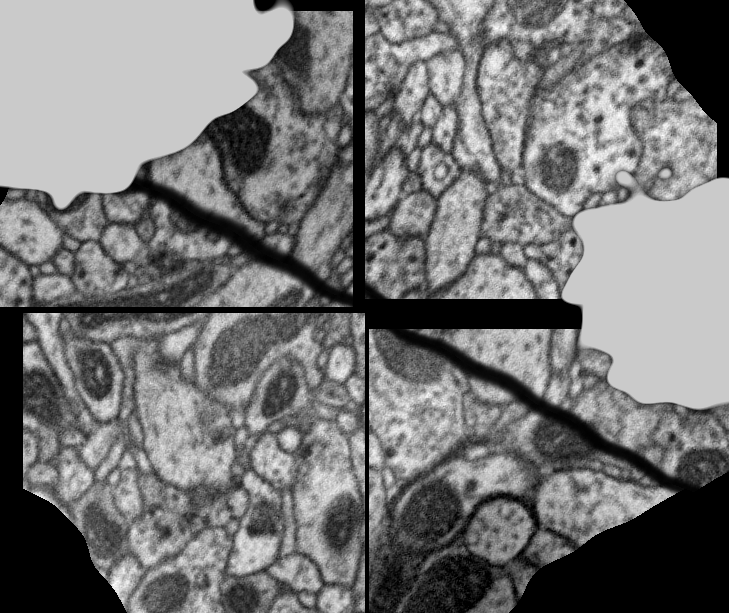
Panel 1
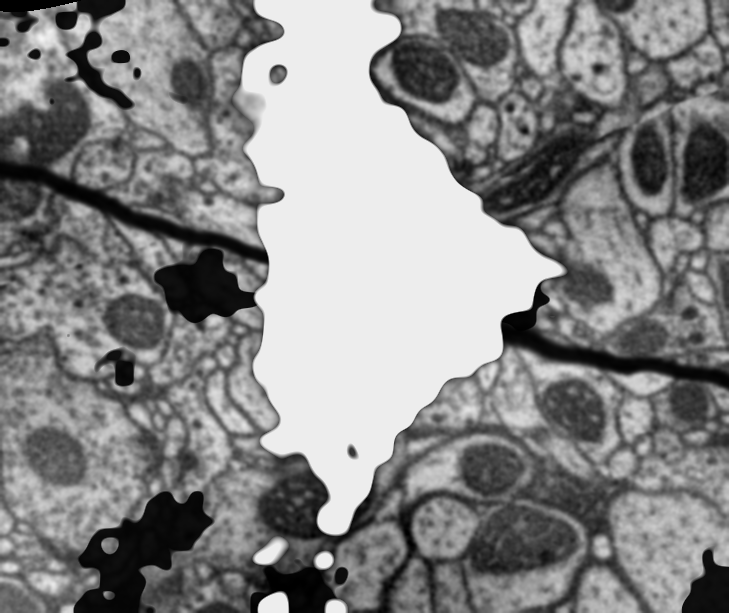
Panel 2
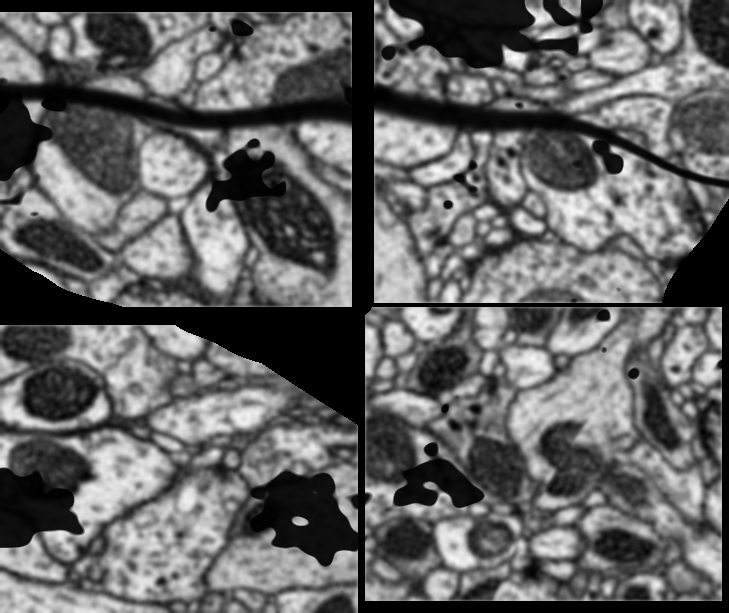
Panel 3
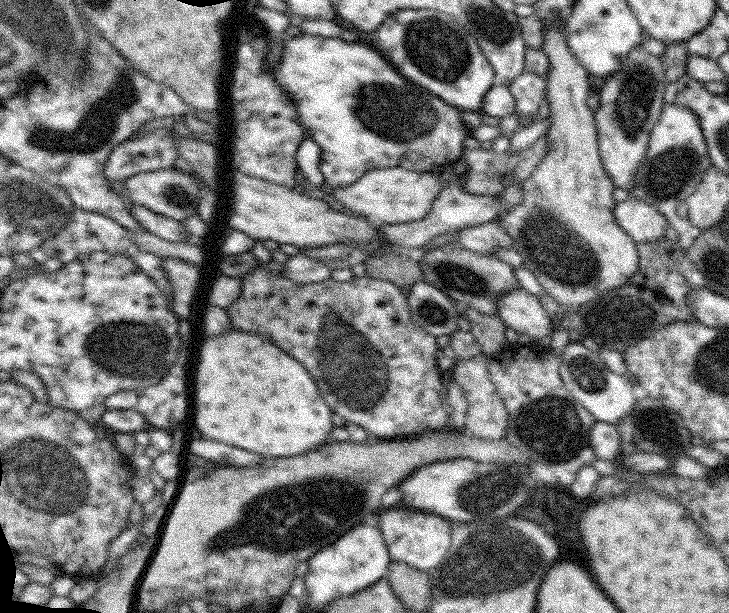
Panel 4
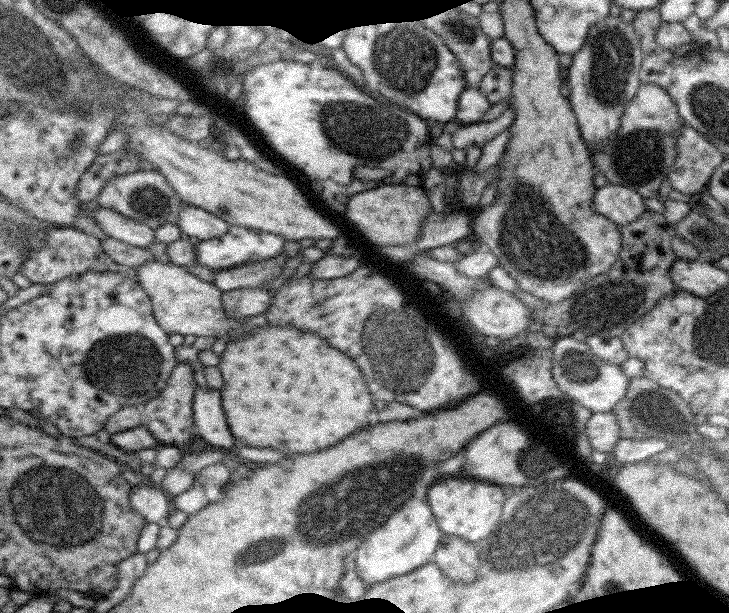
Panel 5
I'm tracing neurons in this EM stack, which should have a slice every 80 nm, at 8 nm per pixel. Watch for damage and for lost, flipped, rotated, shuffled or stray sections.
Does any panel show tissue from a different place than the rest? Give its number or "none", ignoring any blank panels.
none

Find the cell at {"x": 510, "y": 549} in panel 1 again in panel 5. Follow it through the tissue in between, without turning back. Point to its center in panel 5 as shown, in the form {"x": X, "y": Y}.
{"x": 474, "y": 509}

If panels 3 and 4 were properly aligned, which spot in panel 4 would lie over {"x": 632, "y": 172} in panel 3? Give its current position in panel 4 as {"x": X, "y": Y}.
{"x": 61, "y": 313}

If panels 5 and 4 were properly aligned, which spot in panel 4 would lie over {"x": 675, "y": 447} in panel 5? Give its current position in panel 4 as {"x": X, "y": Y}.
{"x": 668, "y": 467}

